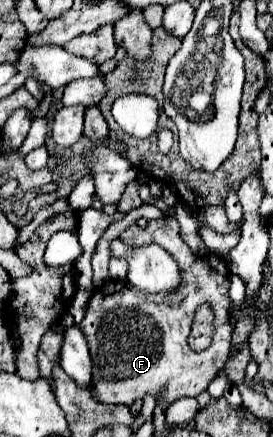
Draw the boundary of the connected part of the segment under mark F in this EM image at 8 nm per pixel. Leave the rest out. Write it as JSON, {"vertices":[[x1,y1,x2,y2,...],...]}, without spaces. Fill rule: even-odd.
{"vertices":[[167,215,165,219,159,221,149,221,147,227,139,227,135,223,131,223,121,235,119,239,125,241,127,245,132,247,140,247,147,243,157,243,163,249,169,251,169,255,177,261,179,265,179,275,181,275,181,283,179,287,169,295,169,293,161,293,161,295,149,295,143,291,137,291,135,287,131,287,127,281,107,281,105,285,101,285,87,307,87,315,81,321,81,331,87,339,87,343,91,343,91,361,95,361,93,367,93,393,99,401,103,403,111,403,111,405,133,405,135,399,143,399,145,395,151,395,157,403,163,405,163,411,175,403,181,397,195,397,201,391,205,391,209,387,209,383,219,375,219,371,223,369,227,355,229,355,229,341,231,341,231,333,233,327,229,323,229,309,231,309,231,299,229,299,229,269,227,269,227,261,221,255,215,253,207,253,207,257,203,255,195,255,179,237,179,223,175,221,173,215],[203,303,209,303,213,307,215,319,213,319,213,343,209,349,195,353,189,345,187,345,187,335,191,331,191,323,195,317,195,309]]}

